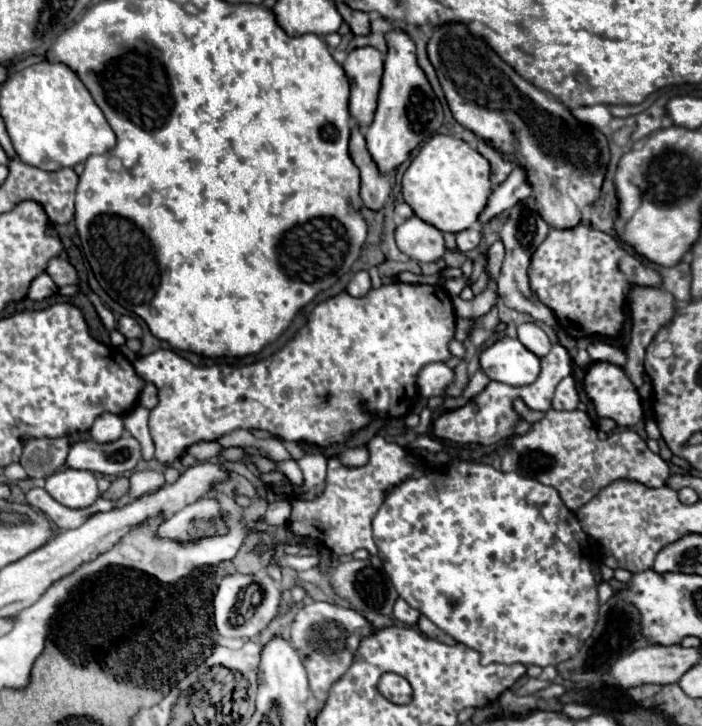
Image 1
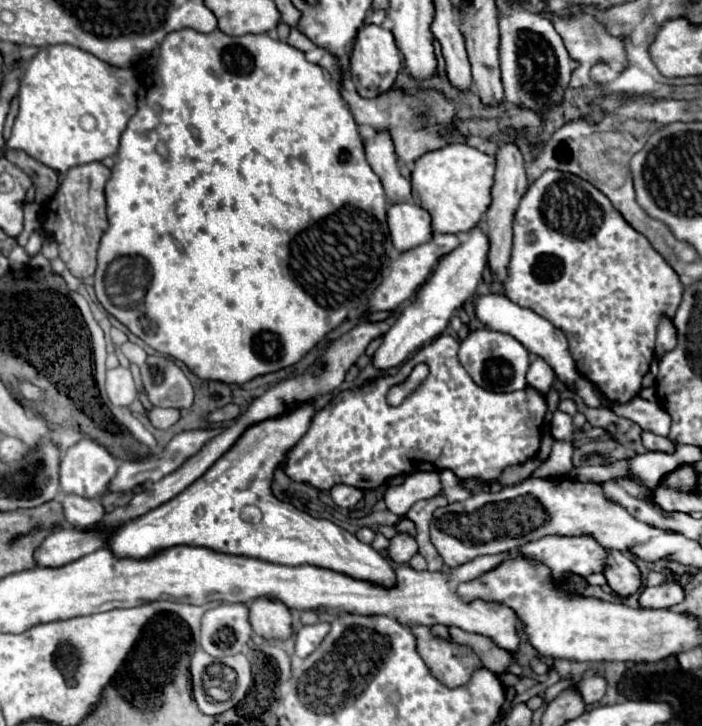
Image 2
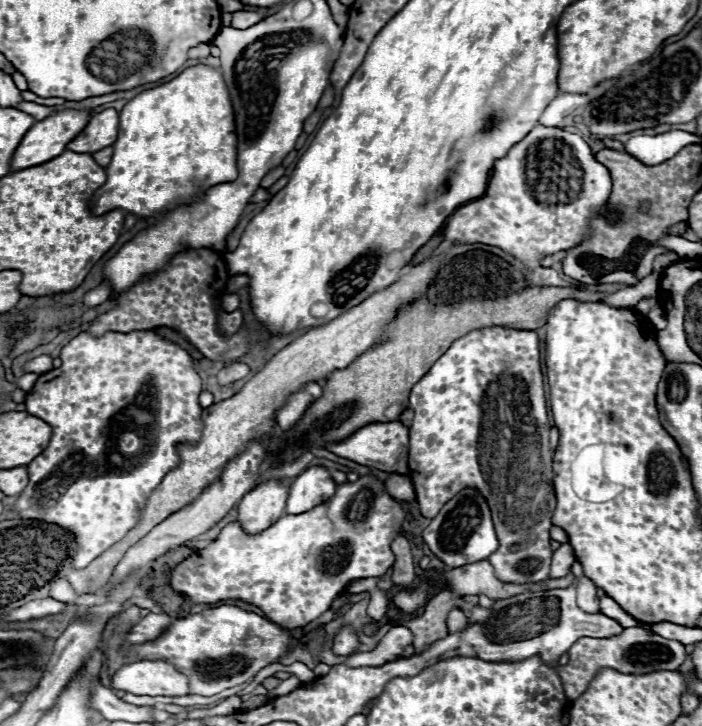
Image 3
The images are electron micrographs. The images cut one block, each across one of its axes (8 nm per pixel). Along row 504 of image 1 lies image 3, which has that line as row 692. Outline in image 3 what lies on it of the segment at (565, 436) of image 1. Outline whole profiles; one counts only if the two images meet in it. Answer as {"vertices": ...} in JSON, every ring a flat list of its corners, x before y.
{"vertices":[[634,626,634,628,626,628,620,636,612,636,612,638,580,638,578,642,574,642,568,654,570,654,568,666,558,666,556,670,558,676,562,678,564,692,572,702,582,692,586,692,590,678,594,678,594,674,602,666,622,670,624,674,642,674,650,670,676,670,686,660,686,646,678,640,662,638,654,634,650,628]]}

